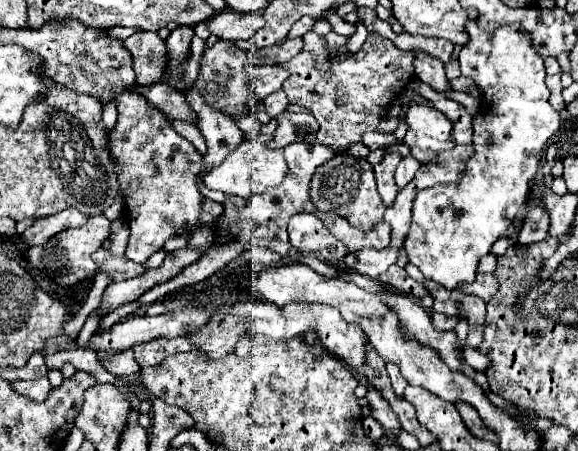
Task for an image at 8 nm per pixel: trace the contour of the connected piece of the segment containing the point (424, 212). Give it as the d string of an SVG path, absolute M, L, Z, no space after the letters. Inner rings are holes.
M469 22L469 44L461 50L461 74L469 76L483 92L481 114L473 116L473 148L475 156L467 162L467 170L457 186L433 186L417 194L413 206L413 222L405 240L409 262L415 264L427 280L439 282L447 290L461 290L463 282L473 282L479 258L485 256L493 242L497 242L511 226L519 206L529 194L529 180L535 176L541 152L547 140L561 128L559 112L549 104L549 90L545 86L545 66L539 54L529 46L525 34L517 34L513 26L501 26L493 34L475 32Z

